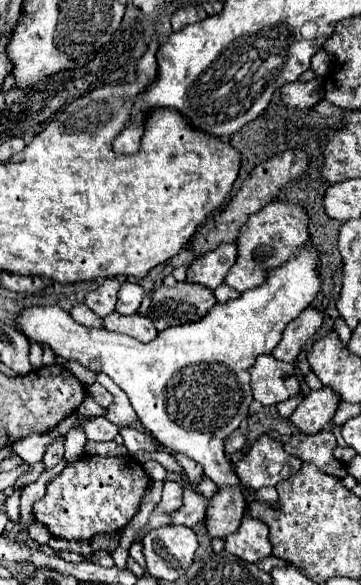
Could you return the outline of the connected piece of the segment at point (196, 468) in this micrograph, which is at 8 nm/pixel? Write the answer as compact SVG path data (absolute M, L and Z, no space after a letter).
M176 454L176 460L184 466L184 470L188 472L188 476L190 476L194 482L200 482L200 474L202 474L202 466L200 466L200 464L196 464L194 460L190 460L190 458L186 458L186 456L180 456L180 454Z

